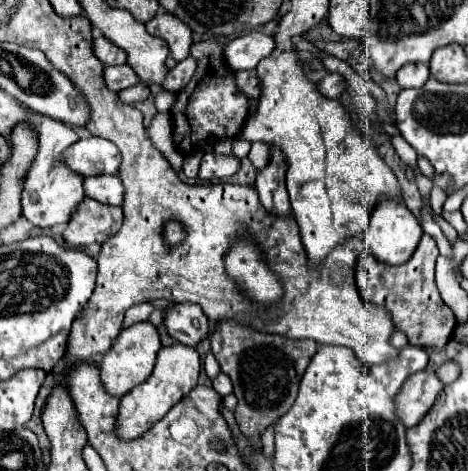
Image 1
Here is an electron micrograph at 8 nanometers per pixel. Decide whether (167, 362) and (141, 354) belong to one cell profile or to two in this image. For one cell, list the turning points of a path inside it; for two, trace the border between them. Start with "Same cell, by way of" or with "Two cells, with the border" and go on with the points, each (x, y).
Two cells, with the border (120, 400), (124, 395), (132, 391), (134, 387), (144, 383), (152, 374), (158, 351), (160, 351), (161, 347)

